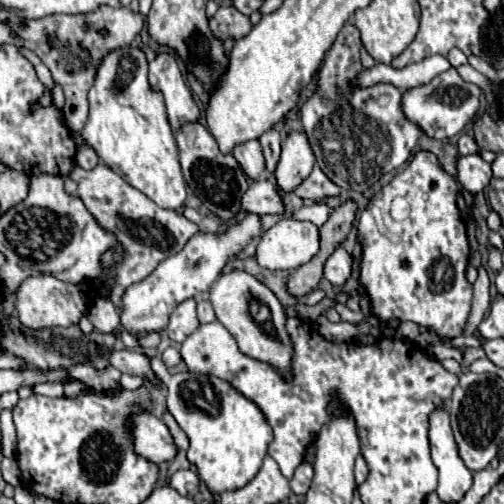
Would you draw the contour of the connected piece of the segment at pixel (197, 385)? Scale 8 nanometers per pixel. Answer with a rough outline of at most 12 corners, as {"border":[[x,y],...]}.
{"border":[[182,372],[168,410],[220,494],[260,470],[272,428],[230,382]]}

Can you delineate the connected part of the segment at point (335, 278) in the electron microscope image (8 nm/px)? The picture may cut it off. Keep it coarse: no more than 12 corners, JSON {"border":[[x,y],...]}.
{"border":[[340,246],[324,266],[324,278],[344,286],[352,256]]}

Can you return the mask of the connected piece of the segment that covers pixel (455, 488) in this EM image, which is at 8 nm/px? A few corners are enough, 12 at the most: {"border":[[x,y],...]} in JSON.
{"border":[[448,412],[430,416],[436,494],[460,502],[472,486],[452,438]]}

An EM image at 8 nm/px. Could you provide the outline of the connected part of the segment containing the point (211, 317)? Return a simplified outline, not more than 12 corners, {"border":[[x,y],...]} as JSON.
{"border":[[208,300],[198,302],[198,320],[214,322],[216,314]]}

